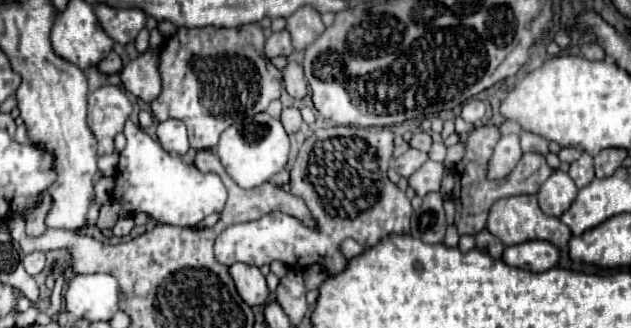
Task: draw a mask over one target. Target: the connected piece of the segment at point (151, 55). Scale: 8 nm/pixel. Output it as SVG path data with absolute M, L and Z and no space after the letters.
M154 30L154 50L140 54L136 60L126 64L120 74L122 86L130 94L140 98L142 102L152 102L160 94L160 76L158 76L158 66L156 66L158 54L156 52L162 42L164 42L162 34Z

